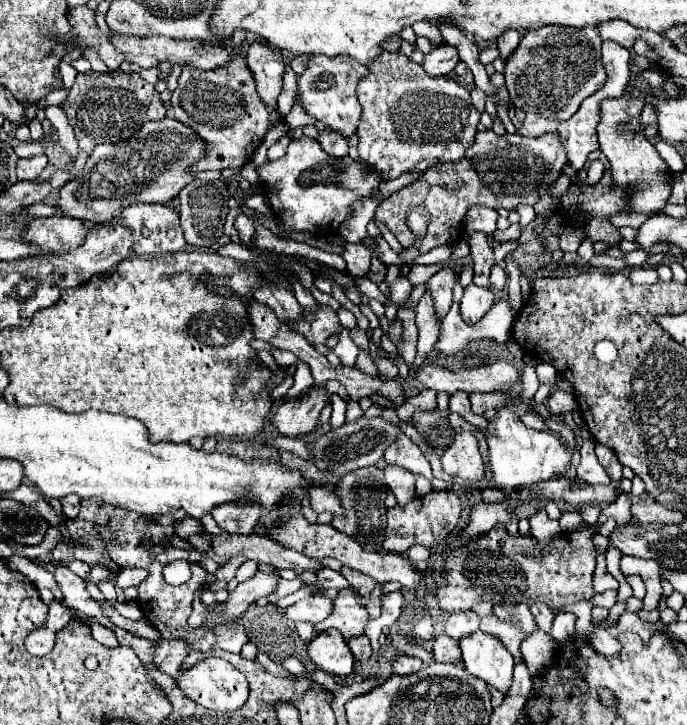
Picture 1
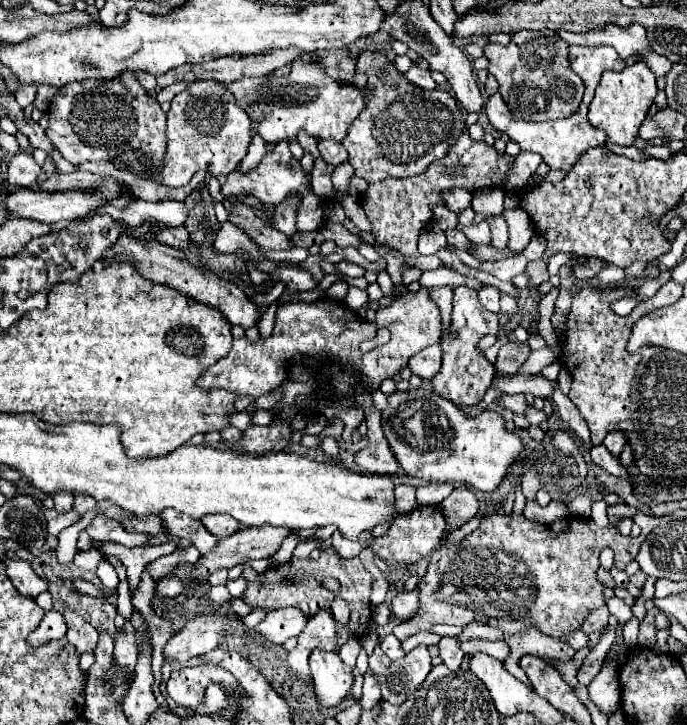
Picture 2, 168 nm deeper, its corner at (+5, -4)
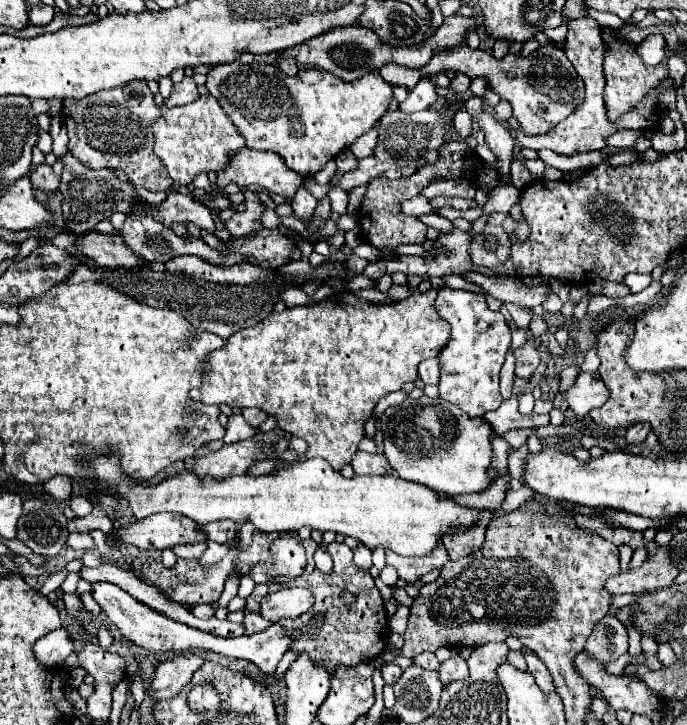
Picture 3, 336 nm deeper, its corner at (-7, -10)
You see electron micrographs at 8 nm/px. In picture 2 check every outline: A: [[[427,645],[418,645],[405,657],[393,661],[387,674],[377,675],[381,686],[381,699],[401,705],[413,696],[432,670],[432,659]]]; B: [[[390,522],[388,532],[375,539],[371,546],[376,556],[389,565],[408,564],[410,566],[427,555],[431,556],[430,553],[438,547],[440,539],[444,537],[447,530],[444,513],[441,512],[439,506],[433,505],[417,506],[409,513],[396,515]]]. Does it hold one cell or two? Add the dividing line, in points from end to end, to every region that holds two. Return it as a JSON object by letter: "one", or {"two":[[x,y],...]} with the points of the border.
{"A":"one","B":"one"}

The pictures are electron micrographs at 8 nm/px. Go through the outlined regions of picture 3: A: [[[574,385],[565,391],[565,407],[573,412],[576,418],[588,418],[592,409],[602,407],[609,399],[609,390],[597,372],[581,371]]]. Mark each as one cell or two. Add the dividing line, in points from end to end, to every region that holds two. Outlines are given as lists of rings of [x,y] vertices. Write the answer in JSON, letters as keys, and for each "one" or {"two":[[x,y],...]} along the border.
{"A":"one"}

